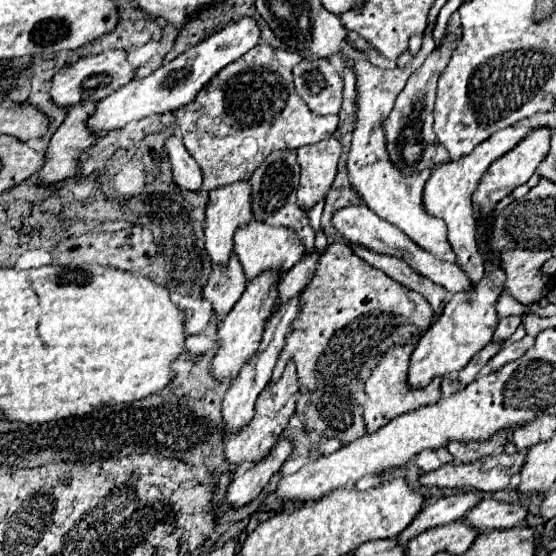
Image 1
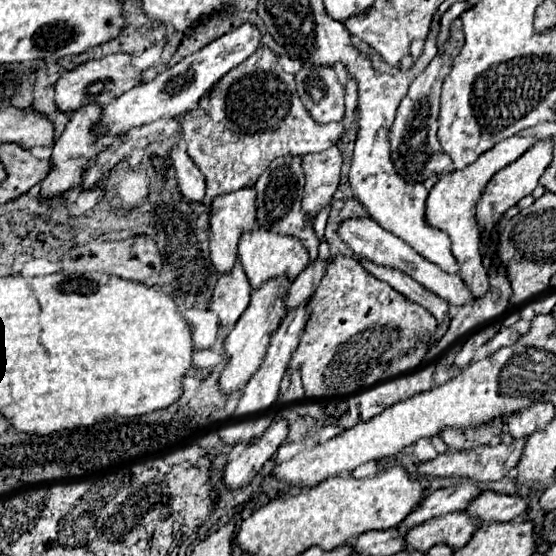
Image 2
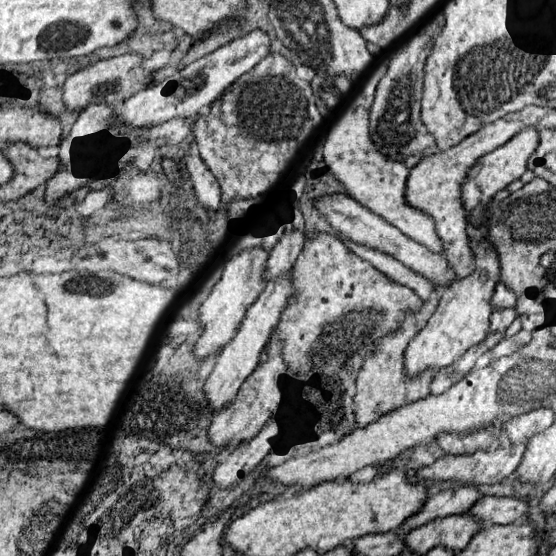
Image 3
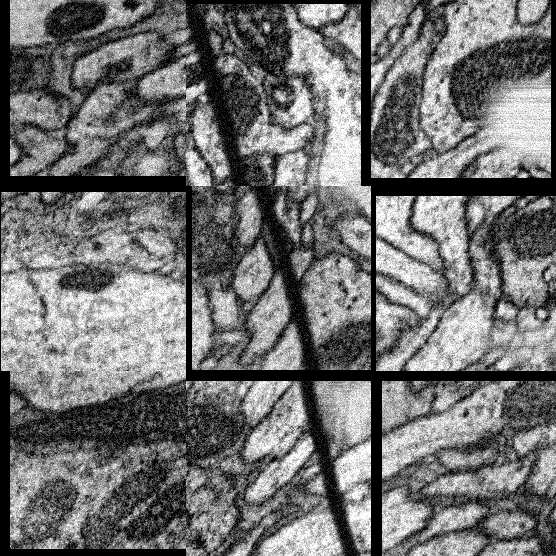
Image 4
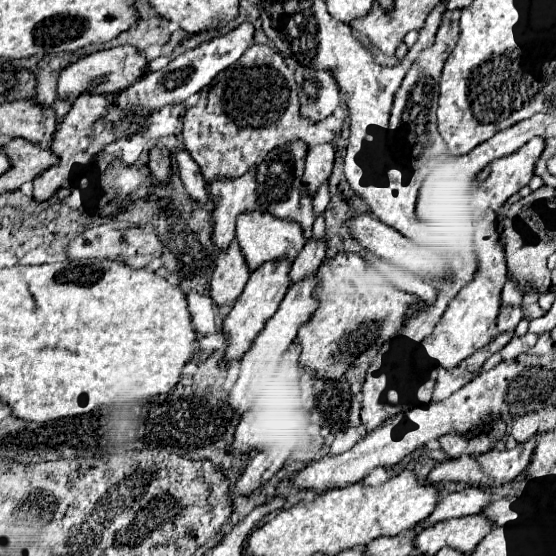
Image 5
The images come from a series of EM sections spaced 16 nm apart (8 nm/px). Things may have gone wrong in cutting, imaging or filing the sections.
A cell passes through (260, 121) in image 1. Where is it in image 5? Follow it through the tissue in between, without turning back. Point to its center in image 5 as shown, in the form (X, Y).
(254, 107)

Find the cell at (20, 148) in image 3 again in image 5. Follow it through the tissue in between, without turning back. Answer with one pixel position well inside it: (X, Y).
(28, 162)

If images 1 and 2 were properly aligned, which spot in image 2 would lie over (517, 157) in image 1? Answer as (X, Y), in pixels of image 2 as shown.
(521, 167)

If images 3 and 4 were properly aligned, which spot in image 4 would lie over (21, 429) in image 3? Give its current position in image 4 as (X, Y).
(28, 411)

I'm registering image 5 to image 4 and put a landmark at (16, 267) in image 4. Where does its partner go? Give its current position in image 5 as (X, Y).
(9, 263)

